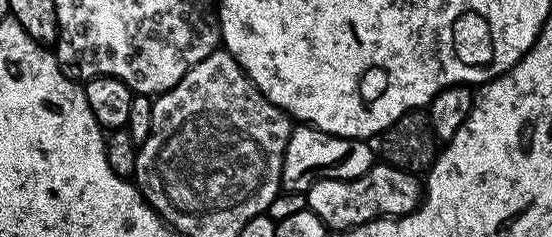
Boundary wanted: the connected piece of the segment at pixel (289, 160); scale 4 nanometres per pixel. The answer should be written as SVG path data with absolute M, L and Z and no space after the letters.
M294 126L290 129L288 146L284 150L282 163L282 188L287 192L305 194L321 180L351 180L360 178L376 163L376 152L365 139L353 136L333 136L318 128Z

